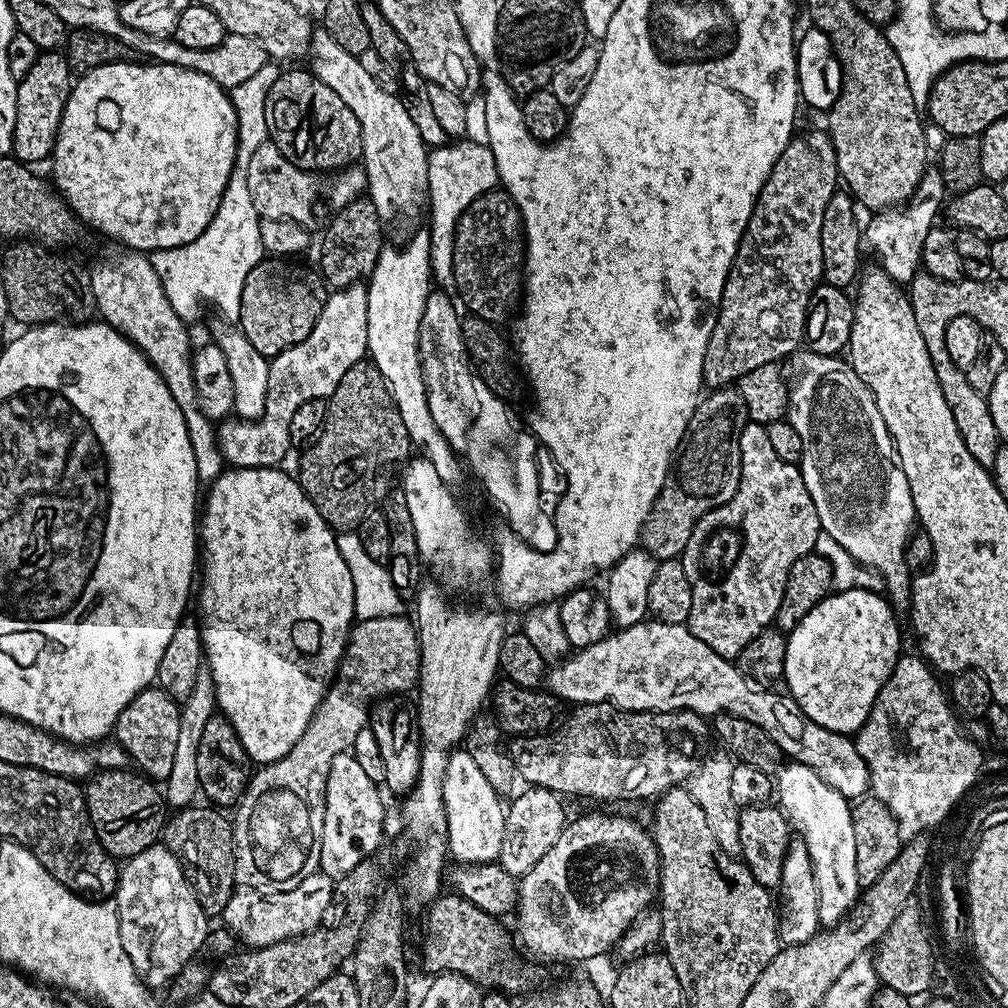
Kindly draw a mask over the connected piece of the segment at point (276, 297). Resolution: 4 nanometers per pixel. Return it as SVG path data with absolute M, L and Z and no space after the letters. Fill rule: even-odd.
M265 258L261 260L242 286L242 302L238 326L246 334L250 346L258 354L275 358L282 350L302 342L314 330L318 314L322 314L324 301L330 292L319 271L303 268L300 262L289 262L284 258Z

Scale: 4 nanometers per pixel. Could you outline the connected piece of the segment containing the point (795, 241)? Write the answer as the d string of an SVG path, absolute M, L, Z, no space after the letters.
M827 131L804 132L801 136L800 133L793 135L791 142L786 146L786 150L782 150L778 162L774 162L774 170L770 170L762 190L756 195L756 205L750 214L748 225L744 227L744 233L738 242L736 256L732 259L732 265L724 283L720 310L716 313L716 325L710 334L710 342L706 346L706 354L704 355L704 383L709 389L715 390L735 385L746 374L758 370L758 366L783 361L783 356L788 356L796 347L801 347L804 338L804 323L808 317L808 303L812 297L812 291L818 287L822 280L822 210L826 210L826 202L830 202L830 198L837 191L838 175L835 164L835 150Z

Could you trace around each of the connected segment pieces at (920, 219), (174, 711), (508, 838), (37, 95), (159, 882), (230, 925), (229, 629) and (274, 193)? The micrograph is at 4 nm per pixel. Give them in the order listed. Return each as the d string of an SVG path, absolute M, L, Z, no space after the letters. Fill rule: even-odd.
M928 170L920 180L916 192L903 206L893 206L881 211L873 211L862 228L862 240L877 256L879 267L891 280L908 286L921 267L920 251L922 242L926 242L926 234L937 223L936 215L941 215L942 205L946 200L946 189L939 170Z
M159 686L144 688L122 710L116 720L114 739L128 752L128 759L143 775L156 782L167 780L174 767L174 749L178 743L180 704Z
M528 786L523 790L525 792L512 805L510 803L507 805L504 814L502 850L498 861L506 872L517 878L522 878L530 869L538 866L538 858L542 858L550 846L554 846L566 823L563 804L565 801L561 793L535 786Z
M41 51L40 57L30 66L30 71L18 81L16 86L16 117L14 118L14 138L11 155L20 163L36 166L39 160L47 161L56 145L56 135L62 122L62 114L66 110L68 96L72 93L74 73L68 64L68 57L63 51Z
M157 842L142 854L127 857L125 864L128 865L119 869L114 893L122 950L126 950L145 988L164 990L187 964L197 959L196 951L207 945L210 918L204 913L179 855L171 848Z
M319 871L310 874L310 878L302 878L302 882L294 886L294 890L259 893L255 888L244 888L233 891L230 902L226 902L222 917L223 927L231 932L237 941L246 943L243 945L249 949L265 948L301 936L324 922L326 906L330 906L332 901L333 887L333 877Z
M229 467L227 470L220 473L220 477L213 480L211 484L207 485L206 492L208 497L203 497L202 511L198 516L198 544L202 549L202 576L204 572L204 581L199 581L198 596L200 592L200 612L198 611L198 619L202 625L200 636L204 639L204 659L206 661L206 670L212 675L214 682L214 690L216 691L216 707L230 721L234 726L234 730L238 734L238 738L242 742L242 746L246 750L249 760L253 765L259 766L261 764L269 764L278 758L282 758L286 754L290 754L290 746L294 746L294 742L298 742L298 738L302 738L302 734L306 730L306 726L310 722L310 718L320 707L324 693L328 690L330 681L336 675L336 669L340 667L341 660L344 659L344 653L348 646L348 634L352 630L355 617L355 596L354 596L354 581L351 578L350 567L346 566L346 561L339 553L337 533L332 529L326 521L322 518L322 514L318 514L318 510L314 506L314 502L310 502L310 498L302 490L299 479L295 475L287 476L286 473L280 472L279 467L275 468L234 468Z
M269 142L258 146L258 150L250 154L248 185L250 186L250 198L254 198L254 210L260 217L293 220L304 228L316 230L316 227L319 229L327 225L328 221L336 213L341 212L351 200L363 197L368 182L367 174L360 166L341 168L331 179L320 174L304 172L301 168L295 168L280 153L278 146Z

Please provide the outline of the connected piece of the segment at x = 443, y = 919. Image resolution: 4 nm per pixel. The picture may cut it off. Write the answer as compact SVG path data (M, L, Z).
M441 894L427 908L428 921L424 924L424 964L429 968L429 973L458 972L475 980L481 989L499 990L505 994L524 994L529 991L528 983L535 978L536 972L532 968L524 968L523 962L512 953L513 937L508 937L507 930L500 925L502 923L497 917L484 913L474 903L457 894Z

